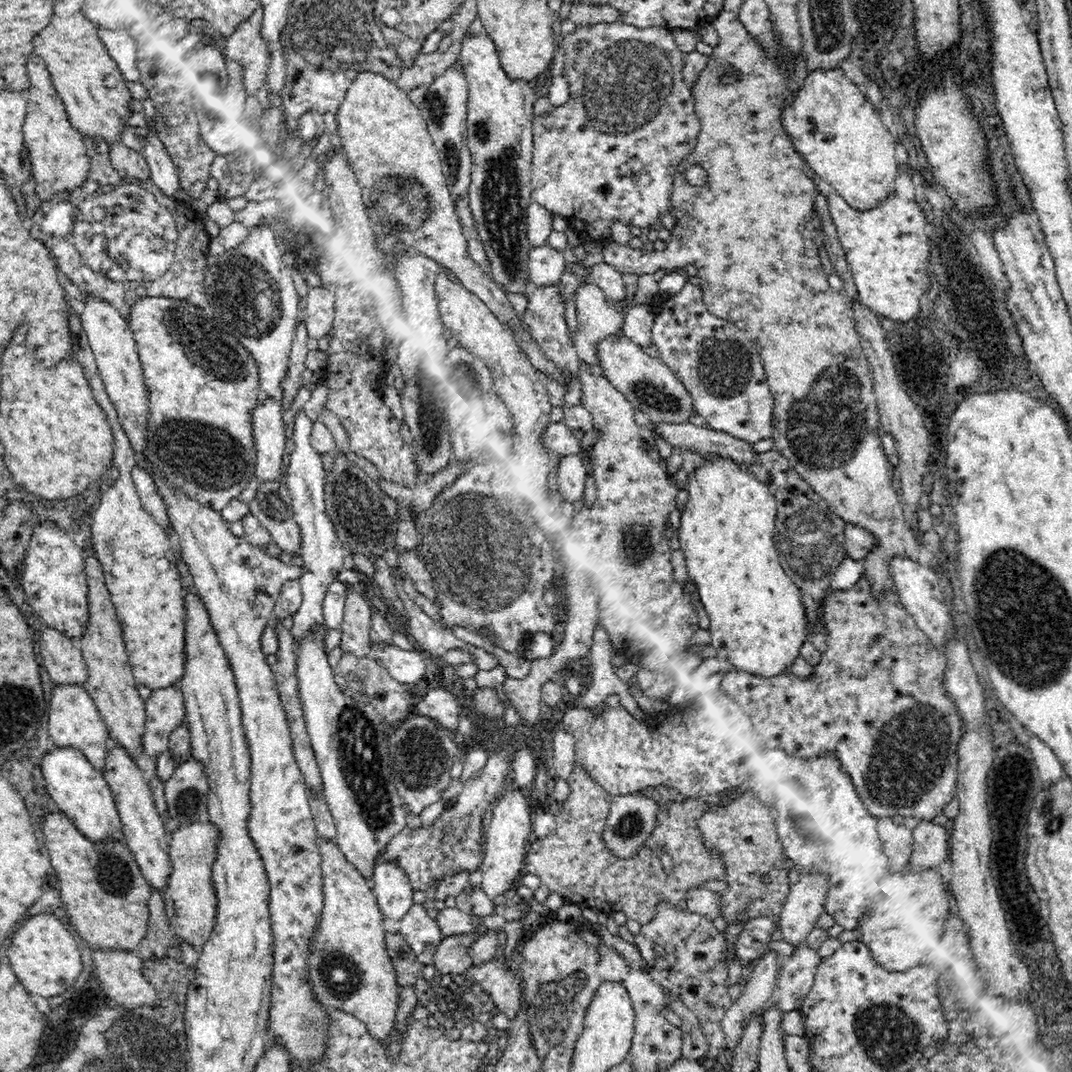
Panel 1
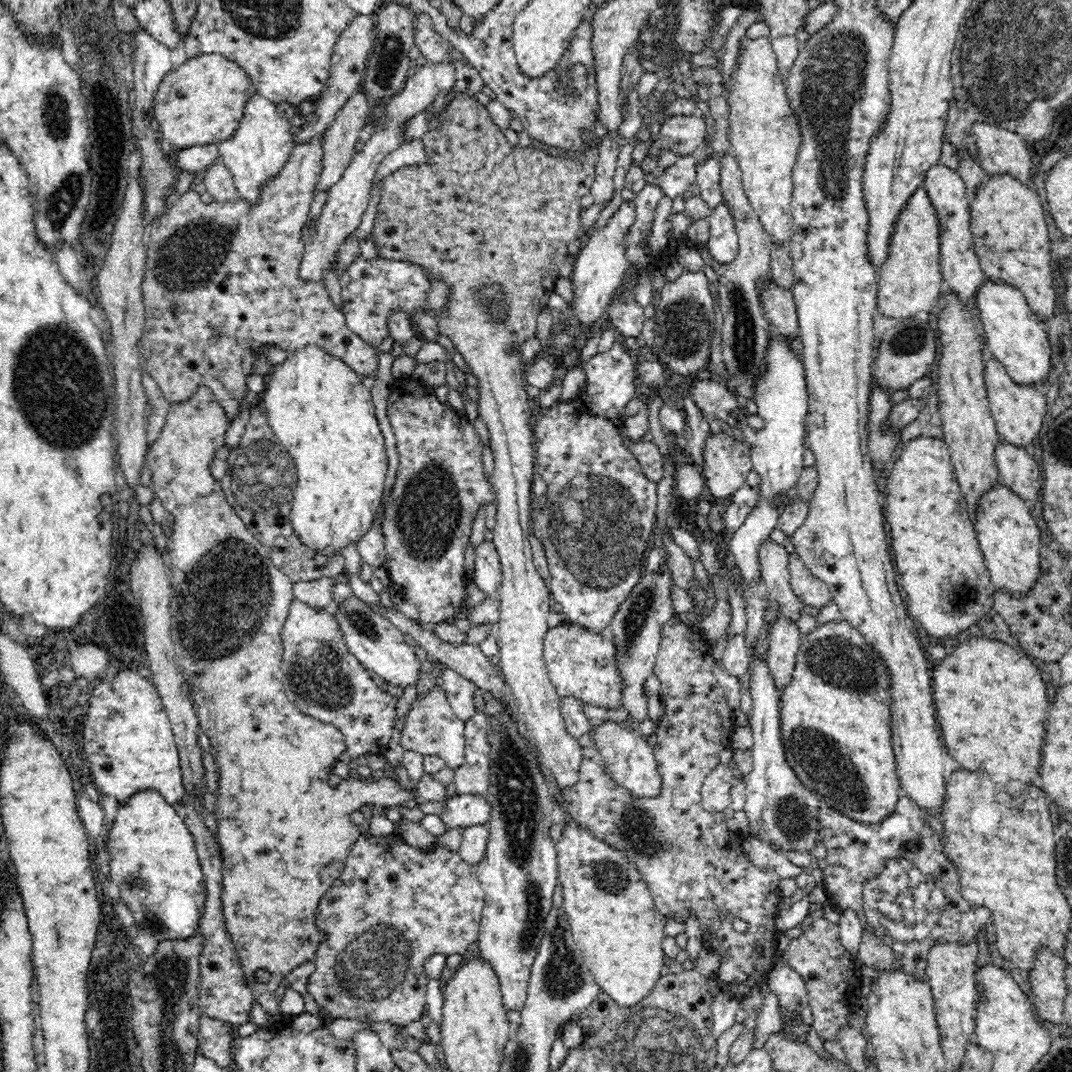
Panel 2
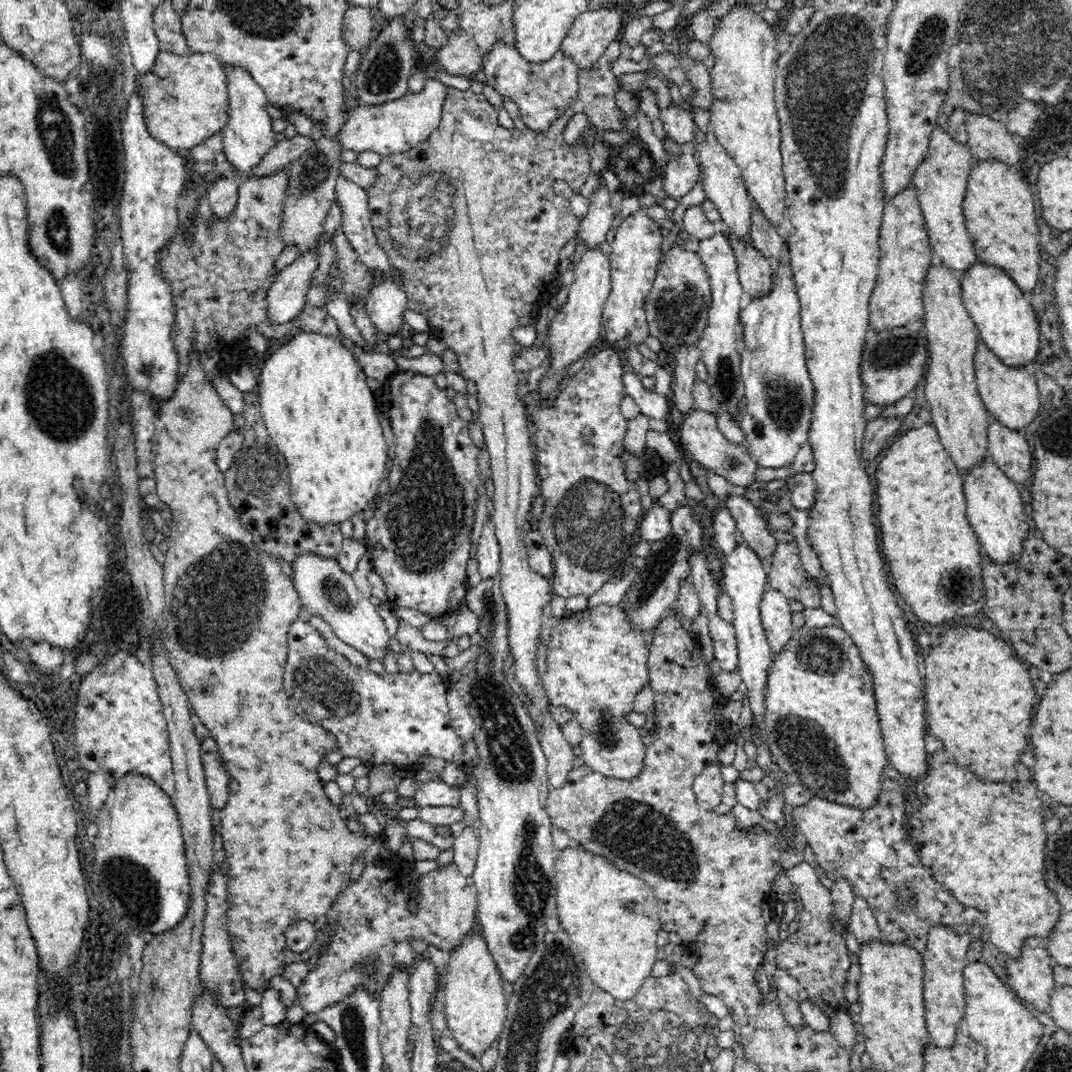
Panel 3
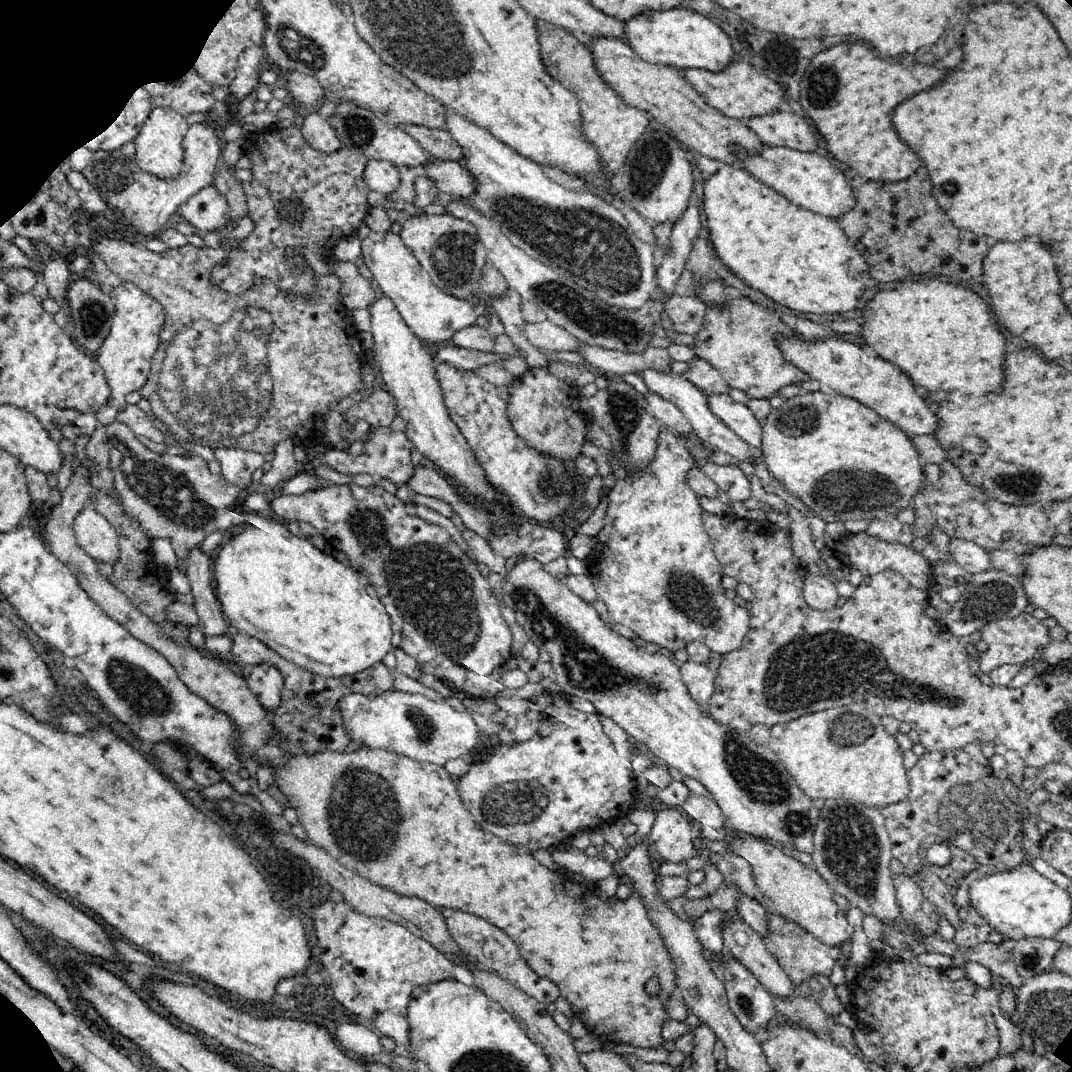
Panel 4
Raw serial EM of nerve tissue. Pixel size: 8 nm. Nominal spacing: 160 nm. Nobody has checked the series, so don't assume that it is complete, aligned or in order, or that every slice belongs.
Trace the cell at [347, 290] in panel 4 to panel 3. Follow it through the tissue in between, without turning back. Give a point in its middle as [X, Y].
[592, 230]

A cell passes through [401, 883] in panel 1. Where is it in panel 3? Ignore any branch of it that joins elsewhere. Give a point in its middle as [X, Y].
[719, 343]

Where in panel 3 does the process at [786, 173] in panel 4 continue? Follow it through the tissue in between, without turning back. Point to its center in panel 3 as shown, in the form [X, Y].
[994, 507]

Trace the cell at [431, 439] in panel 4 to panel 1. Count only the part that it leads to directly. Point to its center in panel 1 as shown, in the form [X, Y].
[509, 835]

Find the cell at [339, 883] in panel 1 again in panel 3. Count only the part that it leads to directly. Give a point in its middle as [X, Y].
[744, 117]

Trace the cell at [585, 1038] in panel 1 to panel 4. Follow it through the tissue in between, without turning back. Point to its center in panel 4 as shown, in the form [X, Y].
[161, 151]

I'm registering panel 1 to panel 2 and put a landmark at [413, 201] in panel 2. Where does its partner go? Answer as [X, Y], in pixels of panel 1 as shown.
[711, 856]

